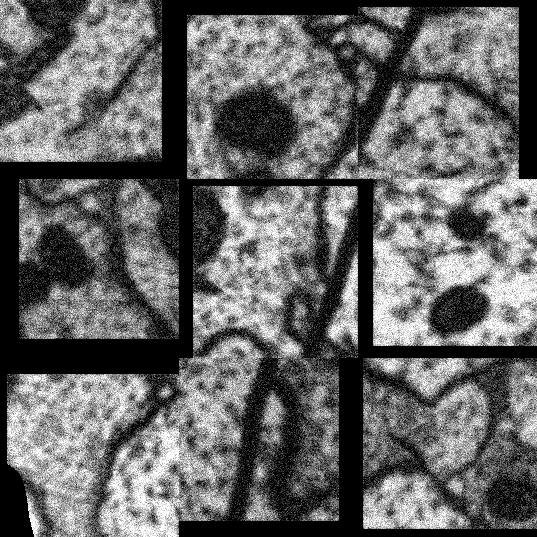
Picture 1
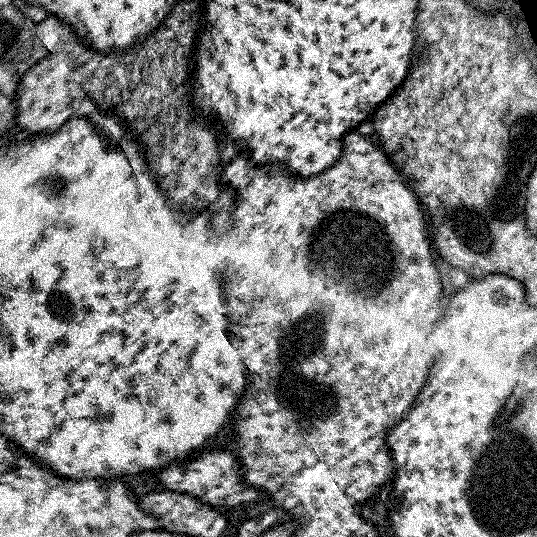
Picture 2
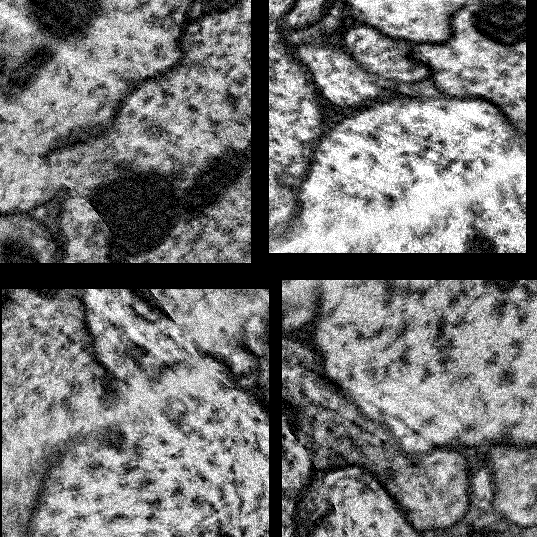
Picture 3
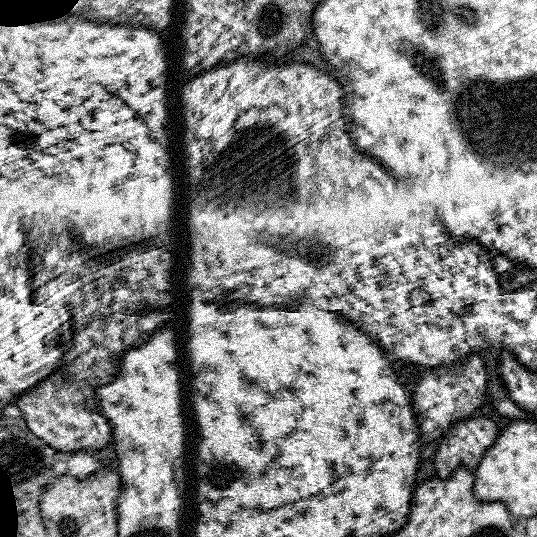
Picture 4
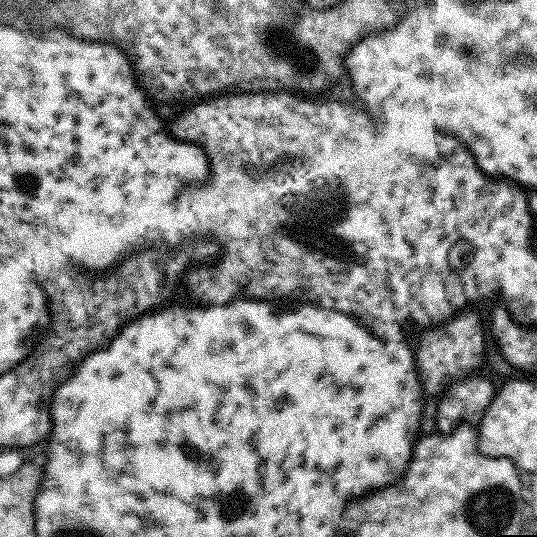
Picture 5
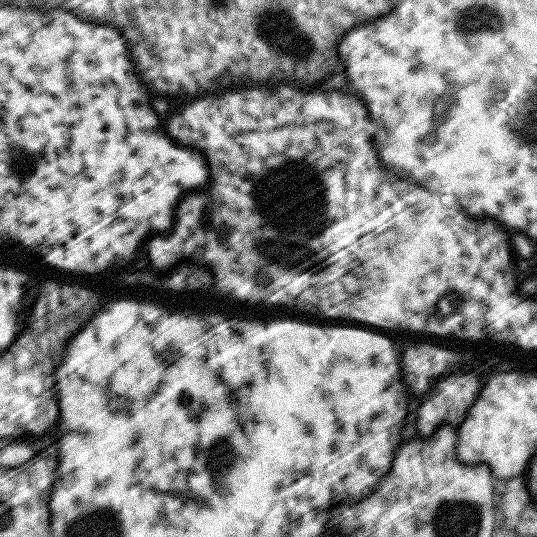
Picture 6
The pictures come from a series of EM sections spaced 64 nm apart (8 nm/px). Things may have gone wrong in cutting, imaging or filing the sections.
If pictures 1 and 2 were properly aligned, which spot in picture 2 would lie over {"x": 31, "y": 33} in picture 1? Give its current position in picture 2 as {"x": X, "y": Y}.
{"x": 527, "y": 431}

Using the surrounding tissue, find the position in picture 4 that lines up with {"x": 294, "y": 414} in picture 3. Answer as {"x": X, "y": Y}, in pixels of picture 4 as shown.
{"x": 109, "y": 266}

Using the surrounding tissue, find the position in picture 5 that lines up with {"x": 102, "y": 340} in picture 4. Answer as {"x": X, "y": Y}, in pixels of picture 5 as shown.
{"x": 76, "y": 342}

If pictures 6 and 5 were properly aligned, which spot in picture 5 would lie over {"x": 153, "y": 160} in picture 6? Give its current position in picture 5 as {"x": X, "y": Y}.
{"x": 151, "y": 157}

